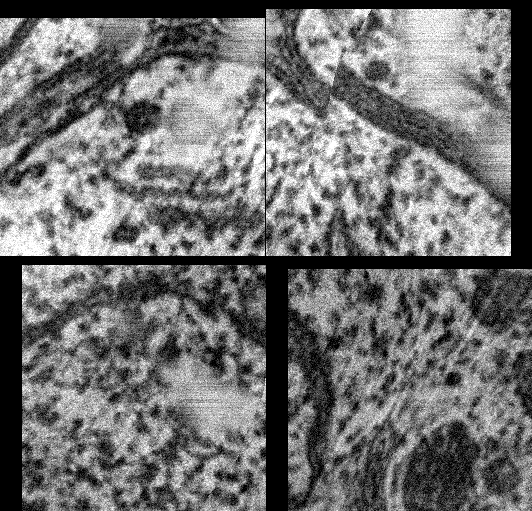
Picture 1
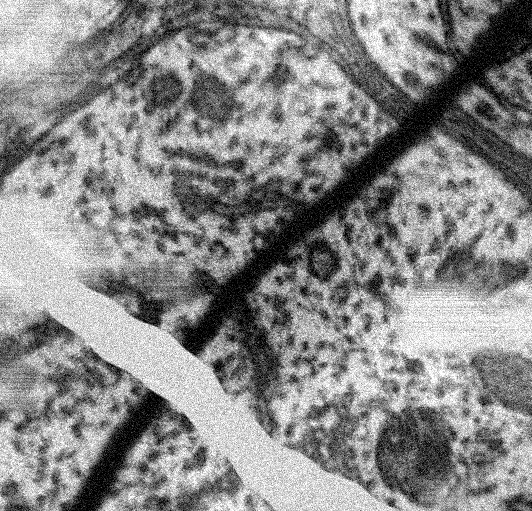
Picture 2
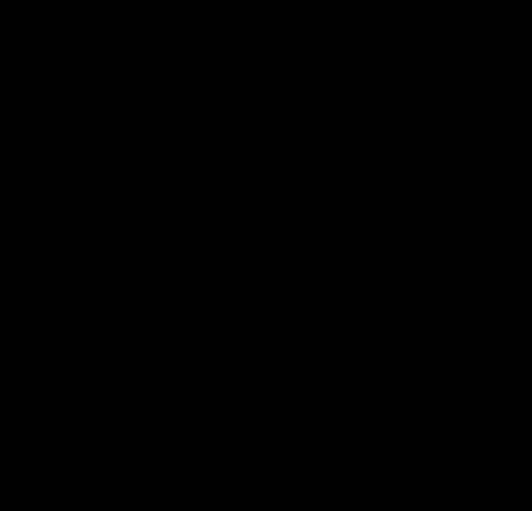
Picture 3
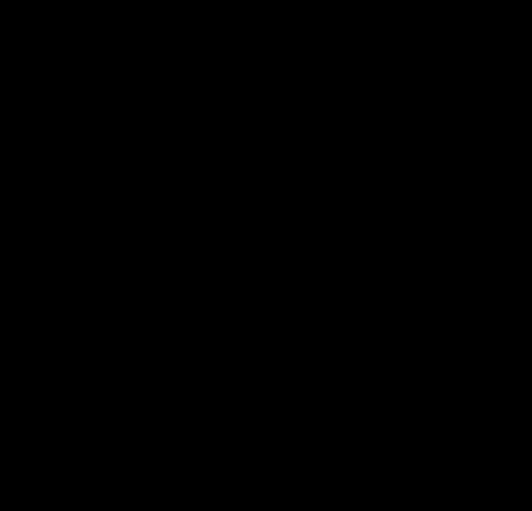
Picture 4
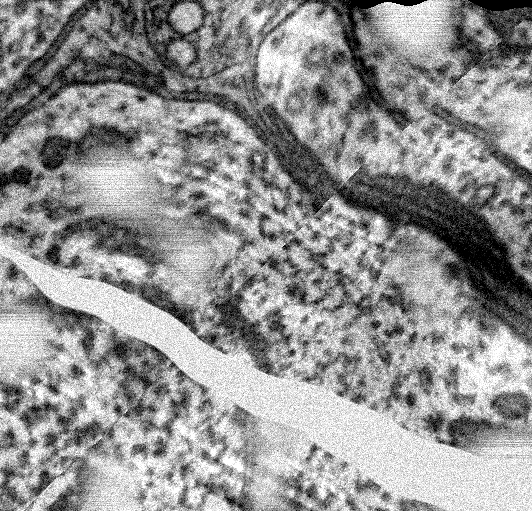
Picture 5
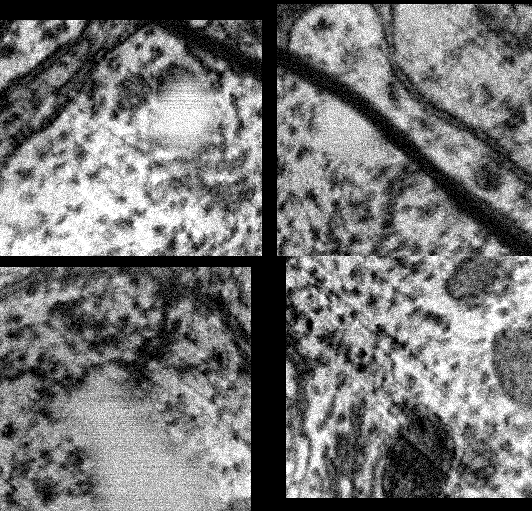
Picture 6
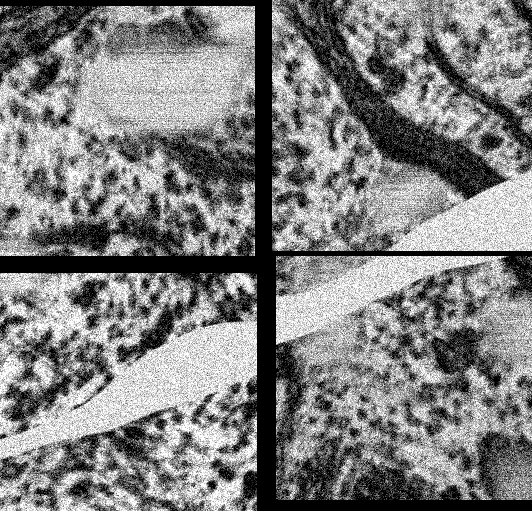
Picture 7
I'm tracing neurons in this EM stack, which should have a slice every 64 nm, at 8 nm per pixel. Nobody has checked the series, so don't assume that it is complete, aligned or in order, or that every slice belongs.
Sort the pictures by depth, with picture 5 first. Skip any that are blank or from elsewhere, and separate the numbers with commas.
5, 7, 6, 1, 2

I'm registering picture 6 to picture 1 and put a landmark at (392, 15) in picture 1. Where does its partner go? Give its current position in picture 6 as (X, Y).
(376, 55)

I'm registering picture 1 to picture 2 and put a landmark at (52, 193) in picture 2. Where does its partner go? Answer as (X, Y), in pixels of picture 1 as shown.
(31, 226)

